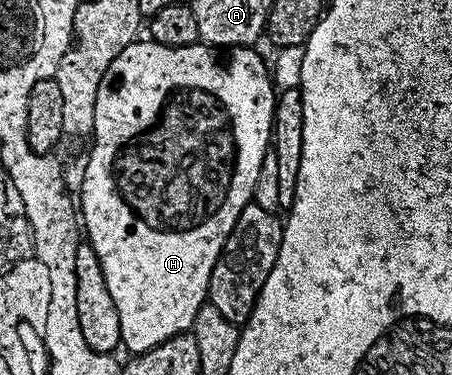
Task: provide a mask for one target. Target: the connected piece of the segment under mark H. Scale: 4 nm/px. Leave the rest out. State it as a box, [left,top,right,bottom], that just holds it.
[79,39,278,355]

